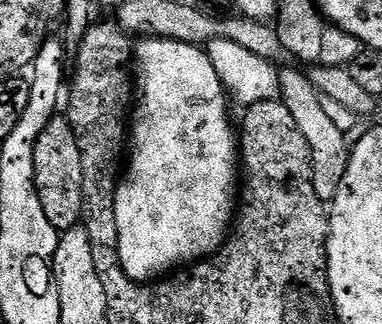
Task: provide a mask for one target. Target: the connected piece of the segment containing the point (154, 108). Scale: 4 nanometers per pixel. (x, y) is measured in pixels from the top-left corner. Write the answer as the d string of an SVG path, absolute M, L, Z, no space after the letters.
M147 37L138 40L135 45L135 89L139 96L131 109L131 152L127 157L129 170L126 173L124 170L117 186L115 223L117 224L117 250L123 271L133 281L149 283L154 279L164 278L166 274L178 267L185 267L190 263L212 257L225 244L235 221L235 194L239 189L239 141L235 136L234 126L233 129L229 126L230 102L227 100L226 91L221 86L219 75L215 75L215 67L211 67L211 59L204 48L162 37Z

